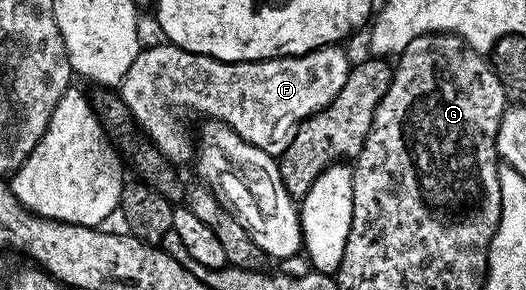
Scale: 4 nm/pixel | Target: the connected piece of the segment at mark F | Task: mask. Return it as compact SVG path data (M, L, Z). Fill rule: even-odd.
M160 42L146 47L131 62L131 70L121 79L119 95L121 101L129 107L129 115L142 128L140 131L166 157L173 158L177 152L177 140L169 136L173 128L173 120L169 117L169 104L177 108L190 108L193 112L202 112L202 117L219 120L239 138L251 142L251 146L259 146L269 156L279 158L287 146L291 146L293 131L311 114L326 108L343 90L343 82L347 82L347 74L351 67L351 59L344 52L341 44L328 44L326 48L316 48L302 56L278 56L276 60L248 60L232 64L216 60L203 54L195 54L183 50L168 42Z

